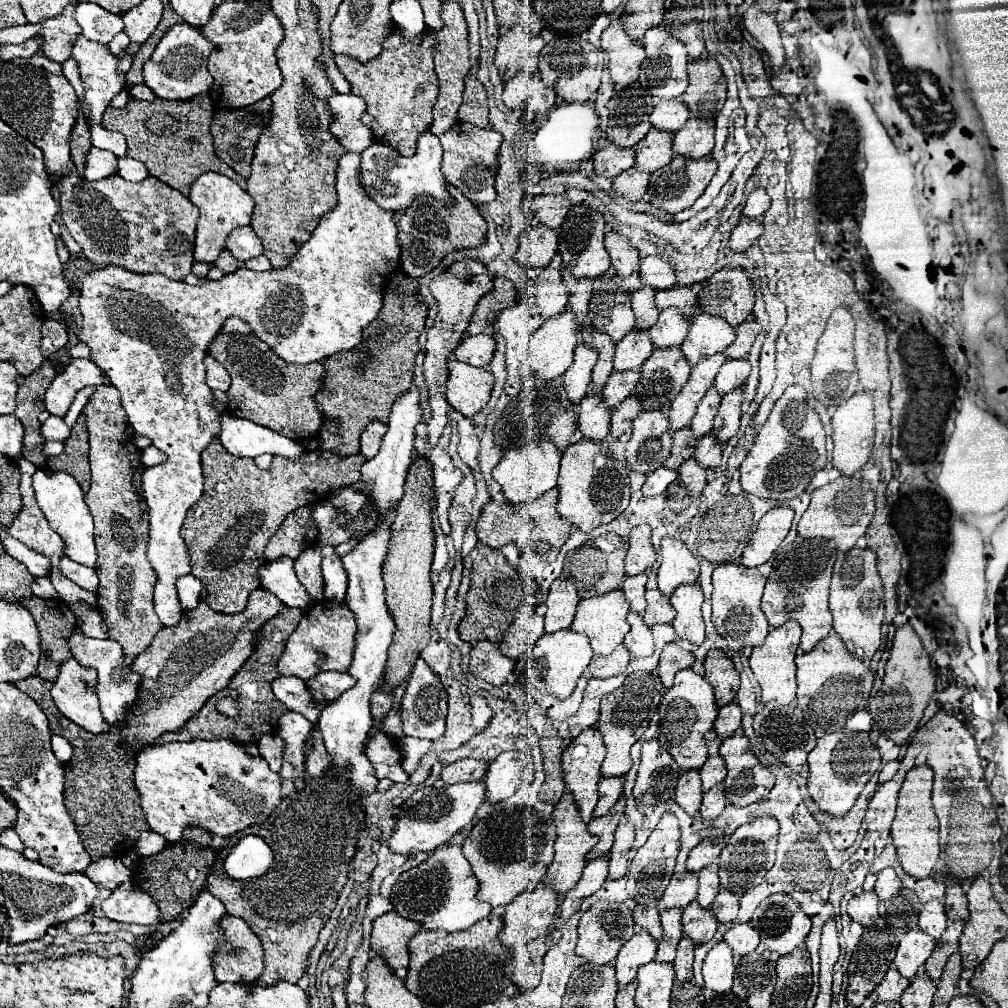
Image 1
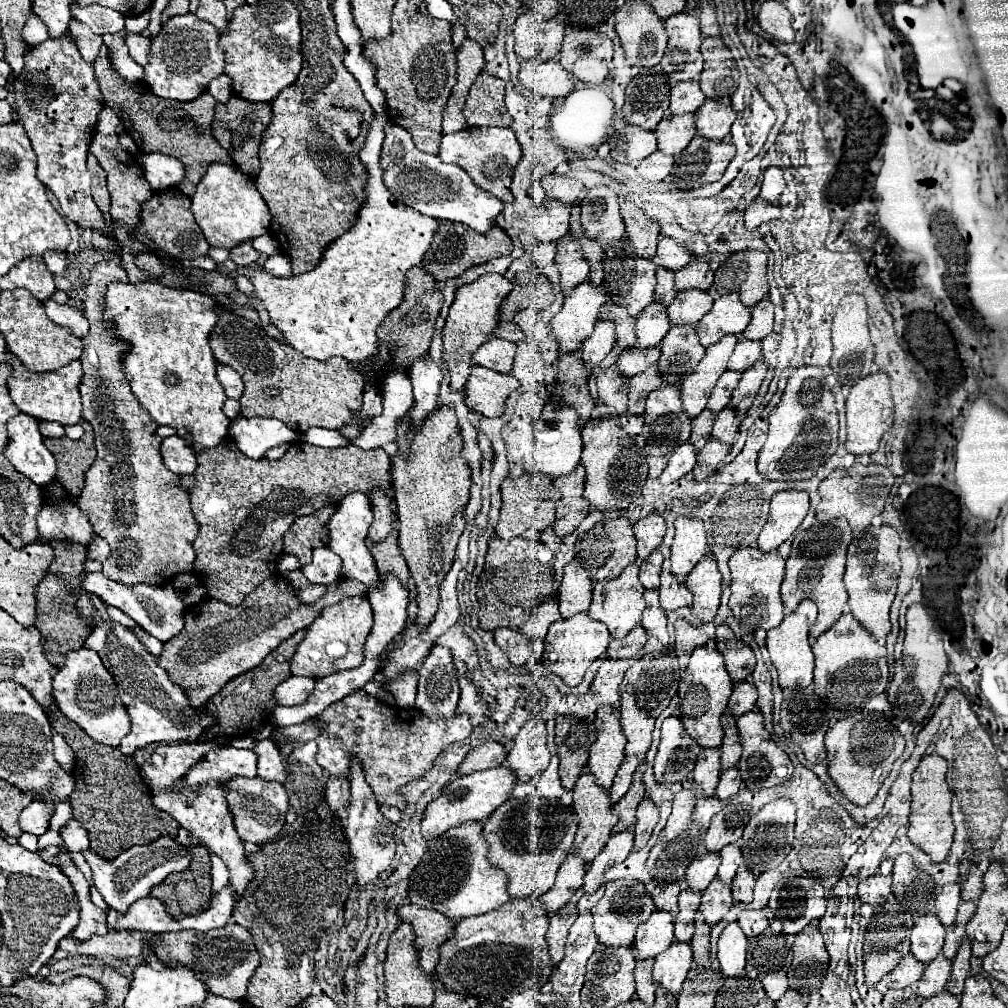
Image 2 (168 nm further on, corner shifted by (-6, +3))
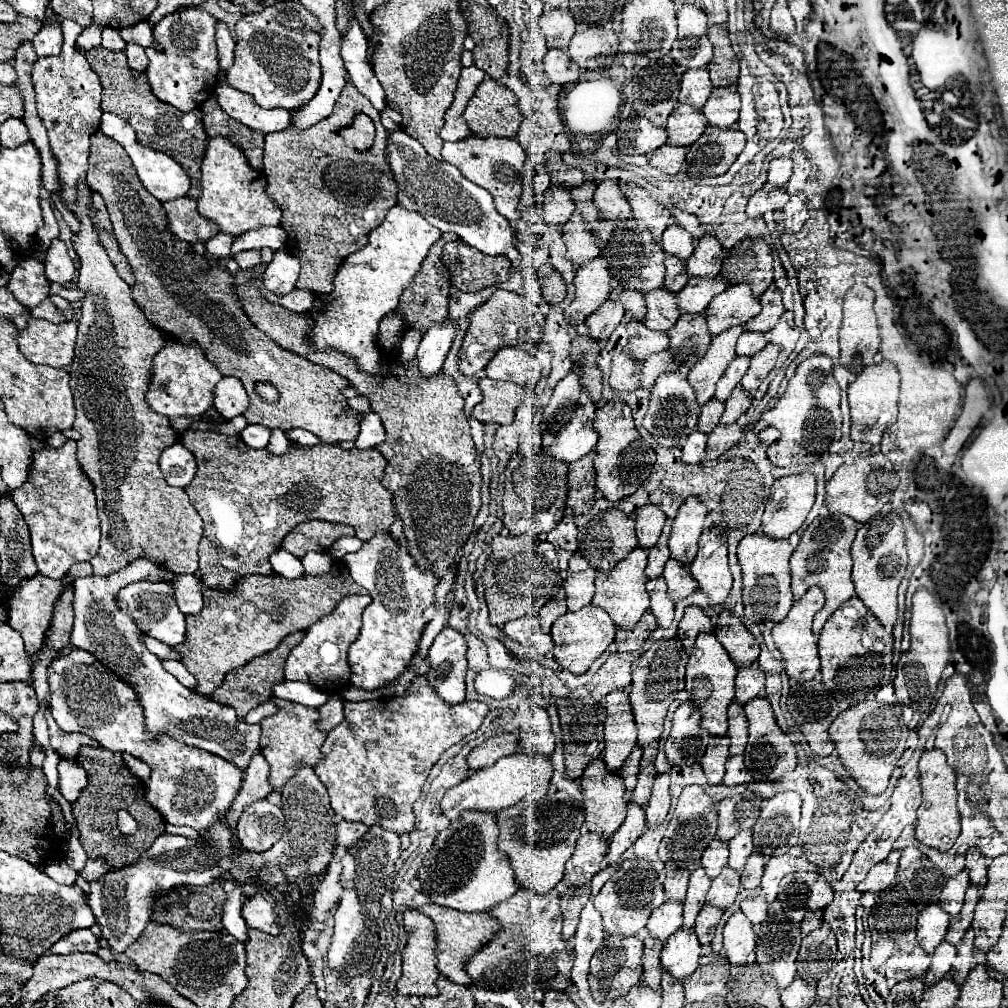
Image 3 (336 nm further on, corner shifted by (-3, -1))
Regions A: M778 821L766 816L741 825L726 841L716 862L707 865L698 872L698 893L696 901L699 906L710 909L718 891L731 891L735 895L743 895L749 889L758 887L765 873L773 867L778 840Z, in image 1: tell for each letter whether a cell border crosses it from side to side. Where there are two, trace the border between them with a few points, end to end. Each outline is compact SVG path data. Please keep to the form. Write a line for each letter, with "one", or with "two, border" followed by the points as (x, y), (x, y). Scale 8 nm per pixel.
A: two, border (717, 861), (717, 876), (720, 889)

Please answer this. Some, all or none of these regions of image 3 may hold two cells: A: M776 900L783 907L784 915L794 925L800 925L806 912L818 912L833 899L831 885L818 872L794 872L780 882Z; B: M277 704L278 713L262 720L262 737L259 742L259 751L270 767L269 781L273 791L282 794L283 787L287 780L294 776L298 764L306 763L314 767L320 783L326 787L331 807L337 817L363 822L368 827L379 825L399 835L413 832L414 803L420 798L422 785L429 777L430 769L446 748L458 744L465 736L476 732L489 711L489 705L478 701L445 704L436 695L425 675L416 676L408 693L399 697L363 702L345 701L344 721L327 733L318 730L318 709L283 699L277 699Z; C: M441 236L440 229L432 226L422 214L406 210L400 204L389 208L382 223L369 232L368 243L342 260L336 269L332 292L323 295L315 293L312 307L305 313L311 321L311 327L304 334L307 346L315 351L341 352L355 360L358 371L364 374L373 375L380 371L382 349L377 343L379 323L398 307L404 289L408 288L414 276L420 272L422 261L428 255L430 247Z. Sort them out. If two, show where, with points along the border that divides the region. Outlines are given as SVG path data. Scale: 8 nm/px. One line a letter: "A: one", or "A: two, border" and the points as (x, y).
A: one
B: two, border (327, 733), (320, 746), (321, 758), (314, 767)
C: one

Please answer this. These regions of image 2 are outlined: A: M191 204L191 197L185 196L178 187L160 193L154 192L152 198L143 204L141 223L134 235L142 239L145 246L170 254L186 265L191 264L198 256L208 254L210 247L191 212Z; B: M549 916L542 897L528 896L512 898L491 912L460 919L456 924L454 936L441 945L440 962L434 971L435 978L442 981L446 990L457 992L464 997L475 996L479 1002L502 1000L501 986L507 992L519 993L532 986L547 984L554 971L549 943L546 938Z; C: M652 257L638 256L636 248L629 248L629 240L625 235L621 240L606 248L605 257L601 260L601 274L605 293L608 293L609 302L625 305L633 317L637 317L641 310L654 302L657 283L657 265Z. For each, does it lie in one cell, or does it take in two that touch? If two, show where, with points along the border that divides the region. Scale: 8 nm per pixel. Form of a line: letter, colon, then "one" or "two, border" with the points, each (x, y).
A: one
B: one
C: one

